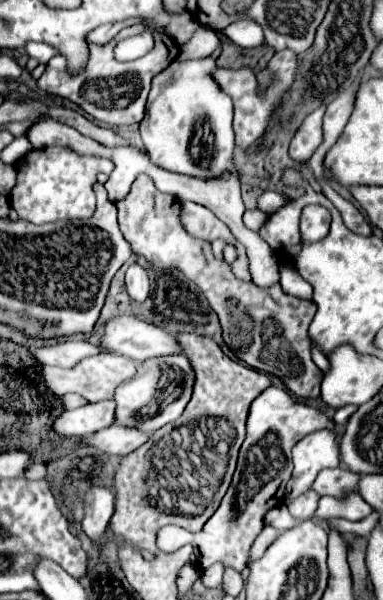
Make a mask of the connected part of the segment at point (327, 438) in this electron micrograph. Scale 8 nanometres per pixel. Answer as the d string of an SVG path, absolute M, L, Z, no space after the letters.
M319 430L305 436L293 448L293 464L295 470L285 488L285 504L311 490L311 484L323 468L339 466L337 436L329 430Z

